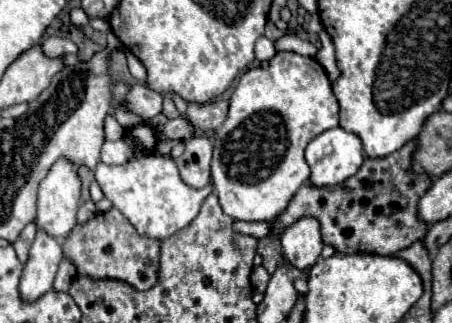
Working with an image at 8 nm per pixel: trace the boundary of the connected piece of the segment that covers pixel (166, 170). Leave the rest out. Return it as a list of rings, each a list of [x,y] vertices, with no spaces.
[[[142,156],[122,166],[108,166],[100,162],[96,166],[96,180],[102,186],[104,196],[136,226],[140,234],[158,240],[188,226],[198,216],[204,198],[214,190],[212,184],[200,190],[188,186],[180,178],[176,162],[170,156]]]

